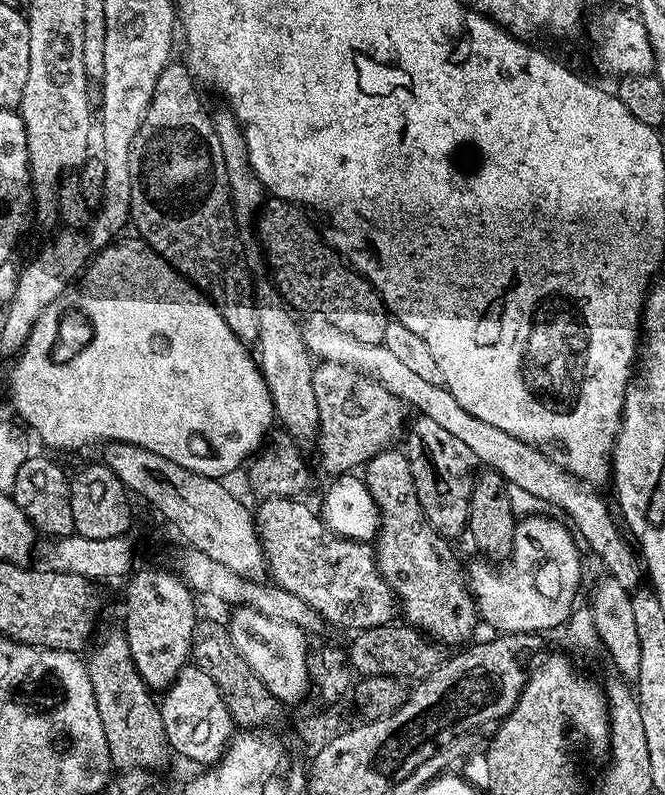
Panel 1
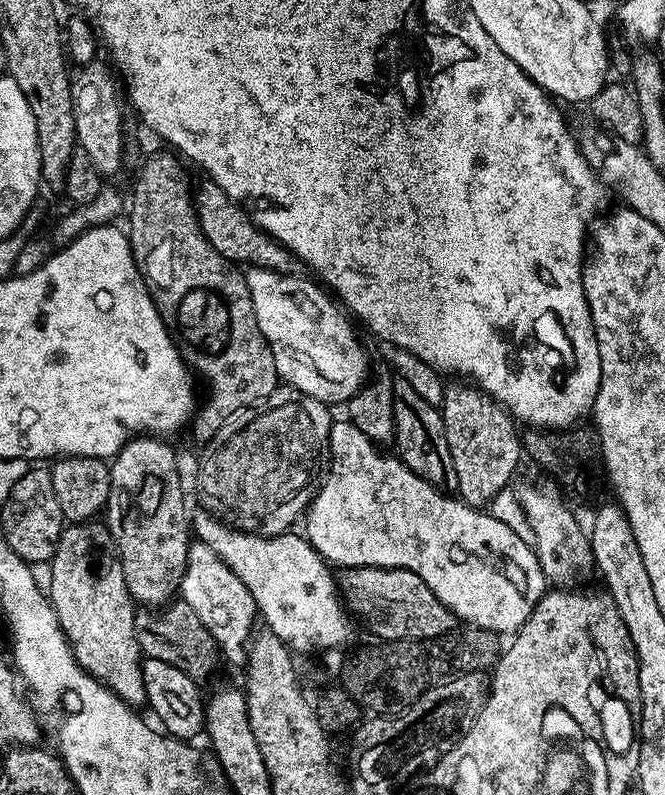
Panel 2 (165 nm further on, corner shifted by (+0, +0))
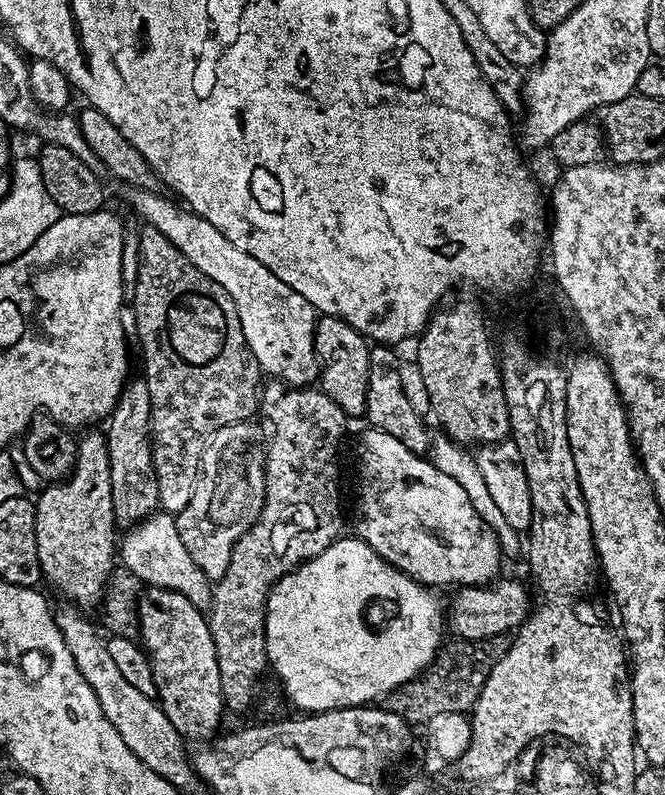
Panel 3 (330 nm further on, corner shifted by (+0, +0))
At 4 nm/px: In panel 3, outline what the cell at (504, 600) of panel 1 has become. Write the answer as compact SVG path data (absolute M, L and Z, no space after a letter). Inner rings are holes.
M369 427L368 432L364 432L360 436L360 469L357 470L356 476L360 479L360 493L356 496L356 504L360 507L360 513L356 516L356 532L355 535L370 545L378 555L388 564L392 564L400 572L404 572L408 576L412 576L421 584L429 586L437 586L436 584L456 584L455 586L487 586L501 575L500 557L502 551L500 543L497 540L497 534L488 525L484 524L482 518L479 517L478 511L474 510L470 499L466 496L465 490L449 475L442 473L432 463L431 459L425 458L423 455L410 451L402 442L398 442L398 438L394 438L390 434L386 434L380 428Z

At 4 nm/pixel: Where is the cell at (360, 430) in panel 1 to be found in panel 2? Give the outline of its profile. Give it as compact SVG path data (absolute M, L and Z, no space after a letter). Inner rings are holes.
M278 386L257 404L248 404L238 410L203 445L204 461L196 472L200 488L204 491L203 507L225 525L241 532L278 536L289 531L292 523L299 516L301 519L302 513L312 503L312 479L320 468L320 455L325 455L328 435L334 423L334 416L328 412L331 412L329 405L289 386Z

